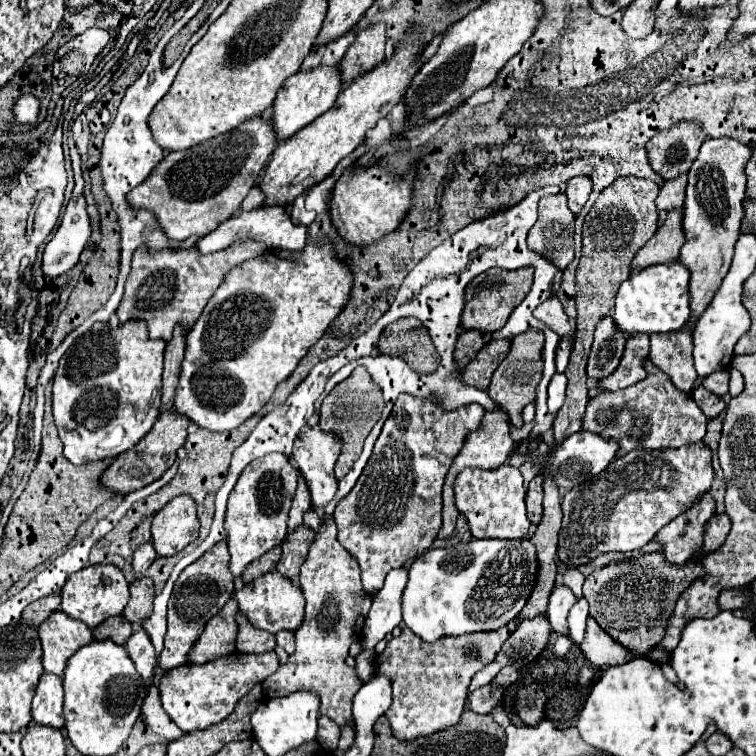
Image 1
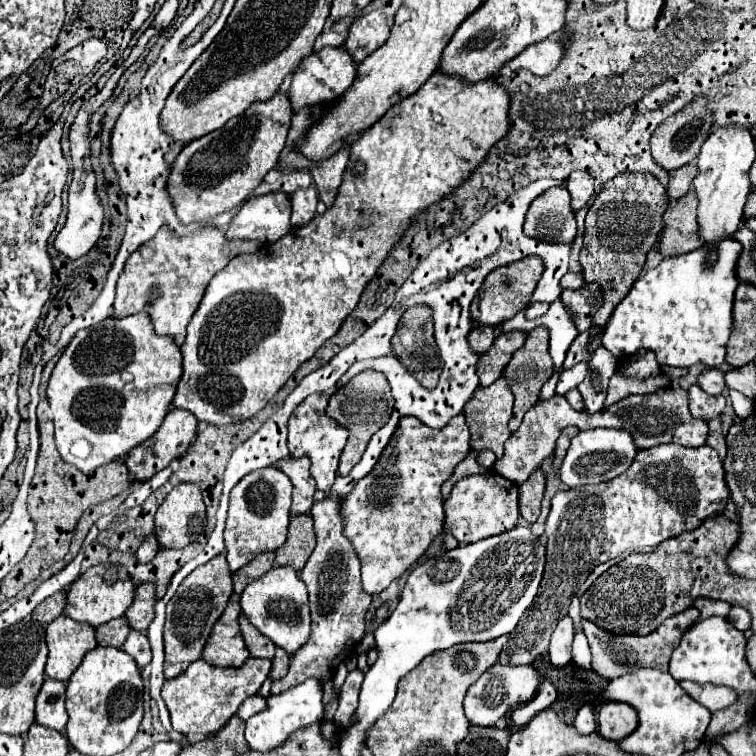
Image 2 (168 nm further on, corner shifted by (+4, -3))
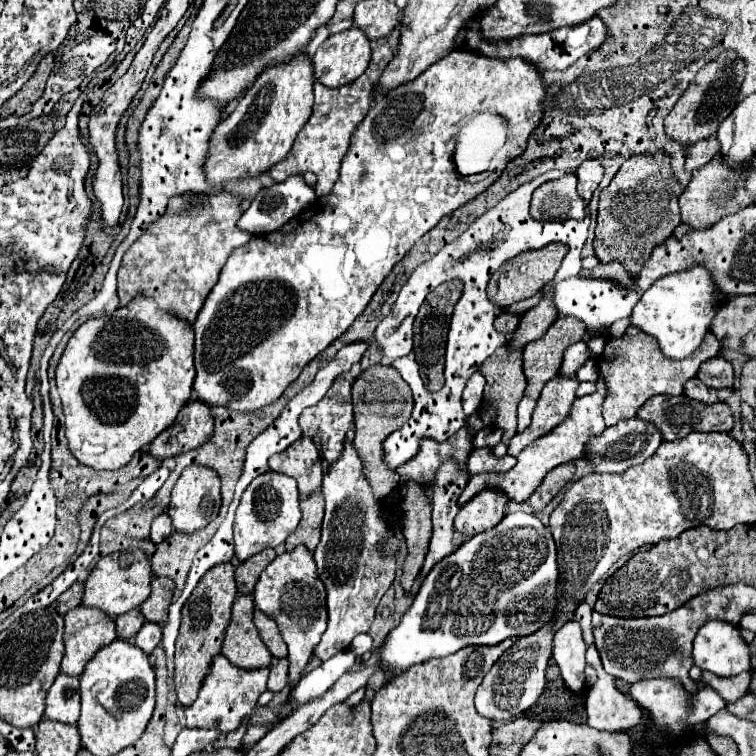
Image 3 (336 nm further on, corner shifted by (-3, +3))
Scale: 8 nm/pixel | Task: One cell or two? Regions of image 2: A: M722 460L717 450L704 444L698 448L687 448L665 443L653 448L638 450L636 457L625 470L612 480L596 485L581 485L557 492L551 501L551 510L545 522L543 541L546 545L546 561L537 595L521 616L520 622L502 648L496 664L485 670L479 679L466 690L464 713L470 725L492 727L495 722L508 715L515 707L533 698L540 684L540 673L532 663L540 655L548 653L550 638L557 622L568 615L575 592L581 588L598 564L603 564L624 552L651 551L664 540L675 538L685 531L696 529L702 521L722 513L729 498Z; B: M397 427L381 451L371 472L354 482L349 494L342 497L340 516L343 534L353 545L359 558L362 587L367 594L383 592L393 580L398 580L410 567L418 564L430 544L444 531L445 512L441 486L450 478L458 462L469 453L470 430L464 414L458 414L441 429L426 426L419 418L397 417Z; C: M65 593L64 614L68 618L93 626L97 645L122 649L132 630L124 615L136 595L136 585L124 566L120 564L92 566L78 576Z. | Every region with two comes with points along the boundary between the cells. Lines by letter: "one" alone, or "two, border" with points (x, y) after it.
A: two, border (496, 663), (503, 662), (511, 666), (531, 665)
B: one
C: two, border (123, 616), (115, 617), (95, 628)

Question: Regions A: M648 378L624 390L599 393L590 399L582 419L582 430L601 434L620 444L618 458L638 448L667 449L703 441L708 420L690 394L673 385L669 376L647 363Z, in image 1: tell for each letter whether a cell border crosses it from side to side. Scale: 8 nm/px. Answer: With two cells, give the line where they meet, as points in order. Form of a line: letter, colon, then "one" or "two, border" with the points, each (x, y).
A: one

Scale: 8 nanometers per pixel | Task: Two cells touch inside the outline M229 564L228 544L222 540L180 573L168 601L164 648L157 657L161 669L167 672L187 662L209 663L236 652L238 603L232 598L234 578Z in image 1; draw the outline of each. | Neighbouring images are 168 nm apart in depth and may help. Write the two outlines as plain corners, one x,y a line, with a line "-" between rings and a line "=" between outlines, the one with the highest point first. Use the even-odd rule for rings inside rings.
226,540
216,545
191,565
183,569
168,601
167,632
164,648
157,657
157,664
166,672
188,662
189,654
197,643
207,622
215,617
234,595
234,578
230,571
230,553
=
234,598
207,622
205,630
193,646
188,662
204,664
236,652
238,603

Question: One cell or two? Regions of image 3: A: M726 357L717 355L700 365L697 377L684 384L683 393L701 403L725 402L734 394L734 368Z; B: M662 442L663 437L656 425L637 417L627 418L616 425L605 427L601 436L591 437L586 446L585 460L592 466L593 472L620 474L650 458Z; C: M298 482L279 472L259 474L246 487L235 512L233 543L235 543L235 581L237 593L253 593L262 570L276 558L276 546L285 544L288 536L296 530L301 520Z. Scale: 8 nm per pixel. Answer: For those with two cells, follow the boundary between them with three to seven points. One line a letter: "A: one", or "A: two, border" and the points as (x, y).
A: two, border (696, 378), (710, 387), (730, 387), (732, 389)
B: one
C: two, border (273, 549), (266, 547), (262, 551), (236, 562)

